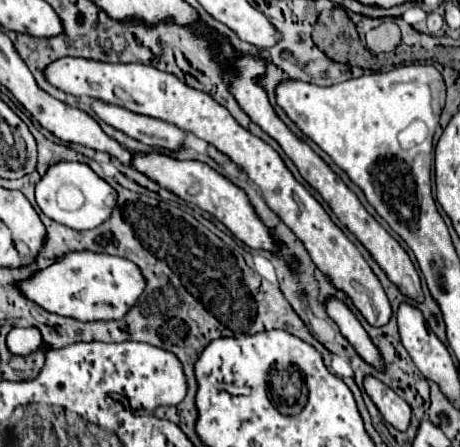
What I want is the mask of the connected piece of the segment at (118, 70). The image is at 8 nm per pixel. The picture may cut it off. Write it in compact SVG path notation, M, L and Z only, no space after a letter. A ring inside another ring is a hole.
M61 58L55 60L45 70L47 80L67 94L79 98L87 96L93 100L103 100L105 104L115 104L127 108L135 114L159 118L179 126L185 132L193 132L197 138L219 148L231 162L235 162L251 182L255 182L267 206L293 230L293 234L305 244L309 256L325 272L331 282L349 294L353 304L365 316L371 326L383 326L391 318L389 300L381 288L379 278L373 274L361 252L345 236L345 232L329 218L323 206L311 196L311 192L295 180L291 170L285 166L281 156L261 138L253 136L249 130L239 126L225 106L215 102L207 92L195 90L181 82L169 72L161 72L147 64L107 64L81 58Z

